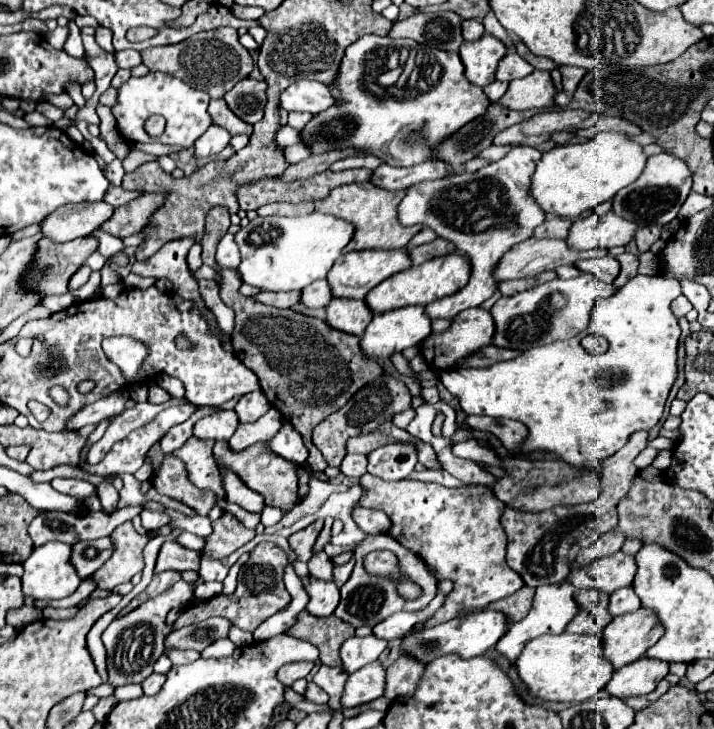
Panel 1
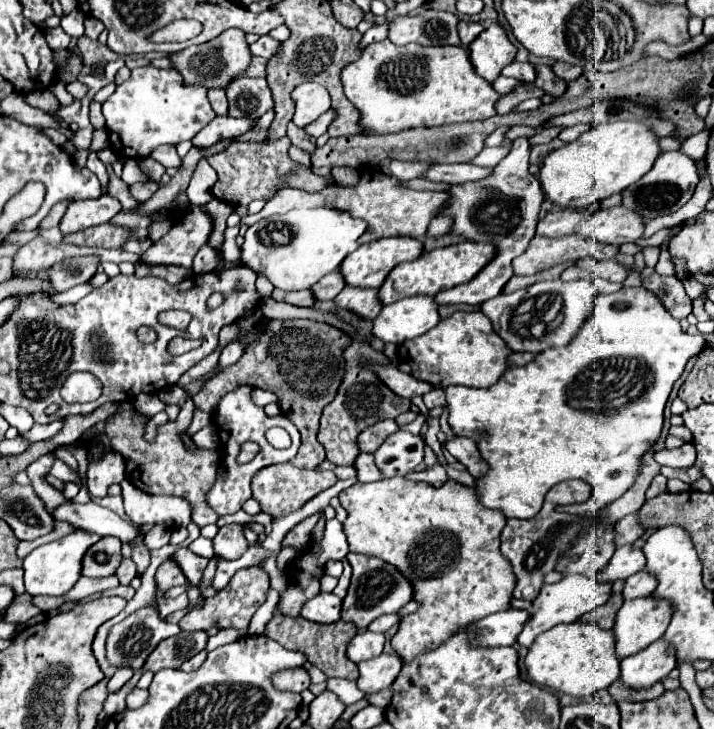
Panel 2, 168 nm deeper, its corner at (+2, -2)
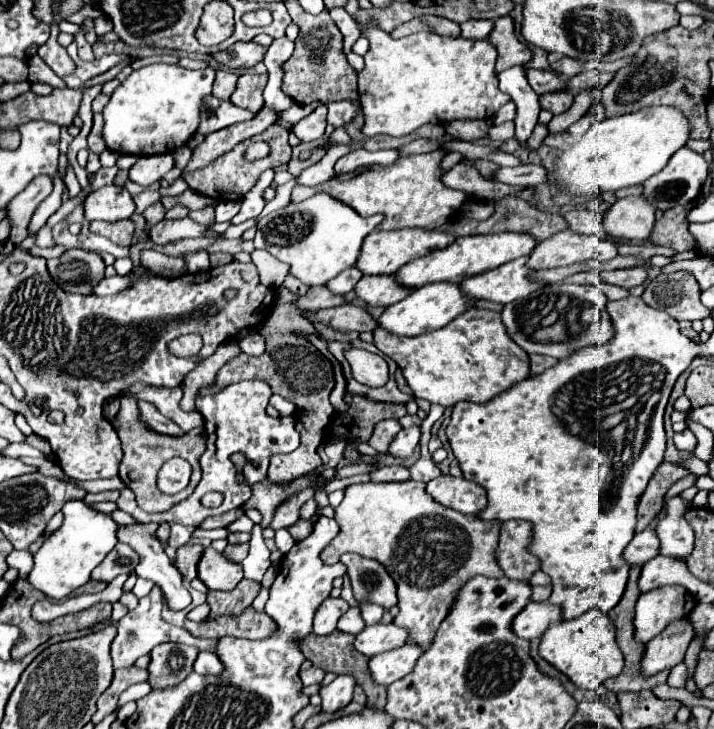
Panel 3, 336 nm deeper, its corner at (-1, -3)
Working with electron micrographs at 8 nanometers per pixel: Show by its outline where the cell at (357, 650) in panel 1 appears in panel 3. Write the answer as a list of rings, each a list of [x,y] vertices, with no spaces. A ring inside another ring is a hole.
[[[376,624],[366,626],[354,640],[354,648],[364,654],[366,658],[372,658],[376,654],[400,648],[408,642],[408,630],[398,628],[394,624]]]

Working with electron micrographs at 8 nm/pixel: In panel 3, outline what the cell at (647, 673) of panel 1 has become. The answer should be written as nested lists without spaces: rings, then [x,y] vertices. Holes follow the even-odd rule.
[[[676,620],[664,634],[658,634],[652,642],[646,644],[646,650],[640,658],[640,672],[644,676],[654,676],[662,670],[670,670],[684,660],[686,648],[694,638],[690,620]]]

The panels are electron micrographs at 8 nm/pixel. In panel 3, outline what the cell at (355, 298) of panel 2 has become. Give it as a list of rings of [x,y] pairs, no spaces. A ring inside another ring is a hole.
[[[362,276],[360,282],[354,286],[354,292],[368,306],[386,308],[406,298],[410,290],[396,284],[394,276]]]

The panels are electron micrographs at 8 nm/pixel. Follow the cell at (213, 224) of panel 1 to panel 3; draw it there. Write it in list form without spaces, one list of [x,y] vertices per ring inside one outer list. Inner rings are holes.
[[[276,304],[270,312],[270,316],[260,324],[260,334],[266,340],[266,350],[262,356],[246,356],[238,354],[236,358],[228,360],[212,386],[202,388],[198,394],[208,396],[216,394],[218,390],[226,388],[232,382],[240,380],[262,380],[270,384],[274,394],[280,394],[282,398],[290,400],[296,406],[294,418],[296,418],[296,430],[300,432],[300,446],[296,452],[290,454],[276,454],[270,458],[268,478],[272,482],[292,482],[294,478],[308,474],[322,466],[322,458],[318,456],[318,446],[324,440],[324,428],[330,424],[334,406],[330,404],[328,396],[334,388],[334,368],[328,358],[324,358],[308,340],[308,336],[318,336],[318,330],[314,328],[308,318],[302,318],[300,310],[292,304]]]

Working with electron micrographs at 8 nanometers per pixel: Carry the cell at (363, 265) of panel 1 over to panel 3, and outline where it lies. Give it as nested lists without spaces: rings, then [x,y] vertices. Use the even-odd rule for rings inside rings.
[[[396,230],[396,232],[374,232],[370,234],[364,244],[356,268],[366,276],[380,276],[380,274],[396,274],[406,262],[426,256],[432,250],[446,248],[454,240],[452,234],[438,232],[438,230]]]

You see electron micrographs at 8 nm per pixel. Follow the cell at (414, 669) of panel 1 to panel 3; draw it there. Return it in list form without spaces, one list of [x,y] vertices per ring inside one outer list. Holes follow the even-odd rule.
[[[364,482],[352,484],[344,490],[344,500],[336,508],[336,522],[340,534],[334,542],[320,554],[326,564],[334,564],[342,554],[356,552],[366,558],[374,558],[398,584],[398,608],[400,614],[394,618],[396,626],[408,628],[408,640],[418,646],[430,646],[440,622],[448,616],[452,604],[456,602],[456,592],[474,576],[502,578],[504,572],[496,560],[500,520],[480,520],[474,516],[460,514],[452,508],[436,502],[428,492],[424,482]]]

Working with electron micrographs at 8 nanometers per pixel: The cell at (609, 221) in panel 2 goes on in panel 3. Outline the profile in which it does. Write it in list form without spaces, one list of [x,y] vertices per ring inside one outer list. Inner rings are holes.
[[[628,196],[616,200],[602,218],[604,232],[624,240],[644,240],[654,228],[656,210],[644,202],[642,196]]]

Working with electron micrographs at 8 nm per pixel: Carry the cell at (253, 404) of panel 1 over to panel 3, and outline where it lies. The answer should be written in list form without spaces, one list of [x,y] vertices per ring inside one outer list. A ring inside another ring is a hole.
[[[244,380],[244,382],[236,382],[232,386],[226,386],[224,390],[220,390],[218,394],[212,396],[198,396],[196,398],[196,408],[200,410],[200,414],[204,416],[204,426],[206,426],[206,434],[208,434],[208,442],[206,442],[206,452],[200,458],[202,464],[202,480],[196,486],[196,490],[182,502],[174,504],[172,510],[166,512],[156,512],[156,514],[148,514],[138,506],[136,498],[130,488],[122,488],[120,498],[116,500],[118,508],[127,512],[138,523],[162,524],[162,522],[176,522],[182,526],[200,526],[204,518],[208,516],[218,516],[224,514],[232,508],[242,508],[242,504],[250,498],[250,486],[254,482],[260,482],[266,476],[268,470],[268,460],[272,454],[278,452],[292,452],[300,446],[300,434],[294,428],[294,416],[286,416],[286,418],[270,418],[266,414],[266,404],[272,396],[272,390],[268,384],[260,382],[260,380]],[[234,452],[244,452],[246,458],[250,460],[242,474],[244,474],[244,482],[236,480],[236,466],[232,464],[230,456]],[[206,492],[220,492],[224,496],[224,502],[218,508],[204,508],[202,506],[202,496]]]

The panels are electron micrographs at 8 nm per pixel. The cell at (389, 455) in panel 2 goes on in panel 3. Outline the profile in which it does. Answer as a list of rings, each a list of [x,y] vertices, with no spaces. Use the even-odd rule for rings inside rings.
[[[412,426],[412,428],[402,428],[394,440],[390,442],[390,448],[388,448],[388,454],[392,454],[394,458],[400,458],[400,460],[406,460],[412,456],[414,448],[418,446],[418,440],[420,440],[420,428],[418,426]]]

